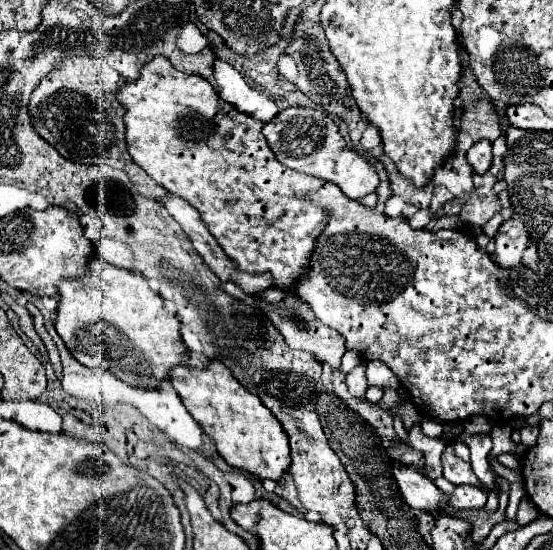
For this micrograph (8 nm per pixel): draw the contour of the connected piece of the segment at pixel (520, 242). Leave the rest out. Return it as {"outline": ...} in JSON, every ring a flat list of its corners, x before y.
{"outline":[[508,219,500,225,494,241,496,241,496,263,504,269,510,269,512,265,522,263,522,253,528,243,528,233,526,227,520,219]]}

